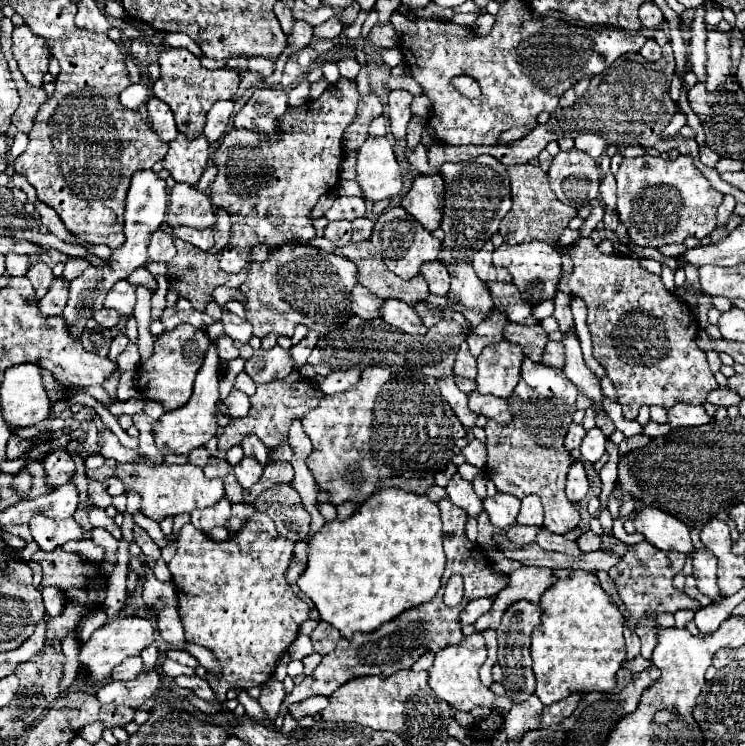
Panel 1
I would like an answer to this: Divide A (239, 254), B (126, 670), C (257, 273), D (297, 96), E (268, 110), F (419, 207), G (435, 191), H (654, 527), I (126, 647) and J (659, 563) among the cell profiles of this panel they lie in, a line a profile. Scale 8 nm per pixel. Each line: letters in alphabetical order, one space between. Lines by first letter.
A
B
C
D
E
F G
H
I
J

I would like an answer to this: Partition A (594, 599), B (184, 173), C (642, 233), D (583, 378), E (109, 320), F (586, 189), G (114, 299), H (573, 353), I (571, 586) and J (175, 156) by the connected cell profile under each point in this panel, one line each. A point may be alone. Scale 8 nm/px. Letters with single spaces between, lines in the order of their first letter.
A I
B J
C
D H
E
F
G

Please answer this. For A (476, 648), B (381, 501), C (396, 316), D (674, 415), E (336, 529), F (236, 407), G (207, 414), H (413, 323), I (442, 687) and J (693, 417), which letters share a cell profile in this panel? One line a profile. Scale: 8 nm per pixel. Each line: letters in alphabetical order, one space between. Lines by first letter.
A I
B E
C H
D J
F
G

